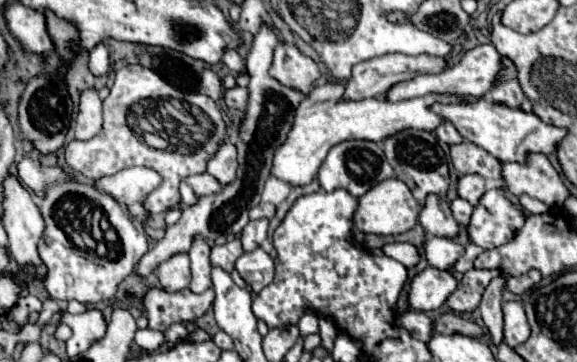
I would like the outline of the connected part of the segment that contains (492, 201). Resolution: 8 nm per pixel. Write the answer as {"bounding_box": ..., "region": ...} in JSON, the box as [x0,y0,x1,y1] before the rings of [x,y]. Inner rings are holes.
{"bounding_box":[468,188,526,250],"region":[[[502,188],[488,190],[474,208],[468,234],[470,240],[484,250],[510,242],[522,228],[526,214],[514,206]]]}

